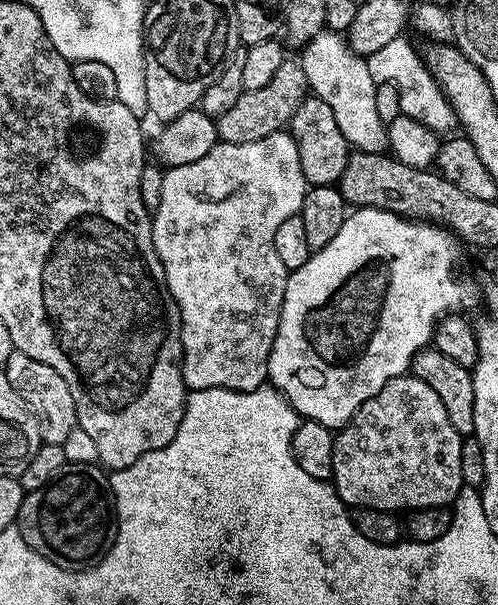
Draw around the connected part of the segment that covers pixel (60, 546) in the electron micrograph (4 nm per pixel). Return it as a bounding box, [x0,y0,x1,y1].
[16,465,118,571]

